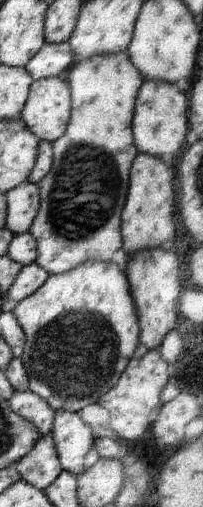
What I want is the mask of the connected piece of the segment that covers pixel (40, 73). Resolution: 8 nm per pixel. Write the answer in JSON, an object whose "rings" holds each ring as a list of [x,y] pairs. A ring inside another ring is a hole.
{"rings":[[[70,41],[65,43],[46,43],[30,59],[27,69],[35,81],[52,77],[66,77],[68,71],[76,64],[76,54]]]}

